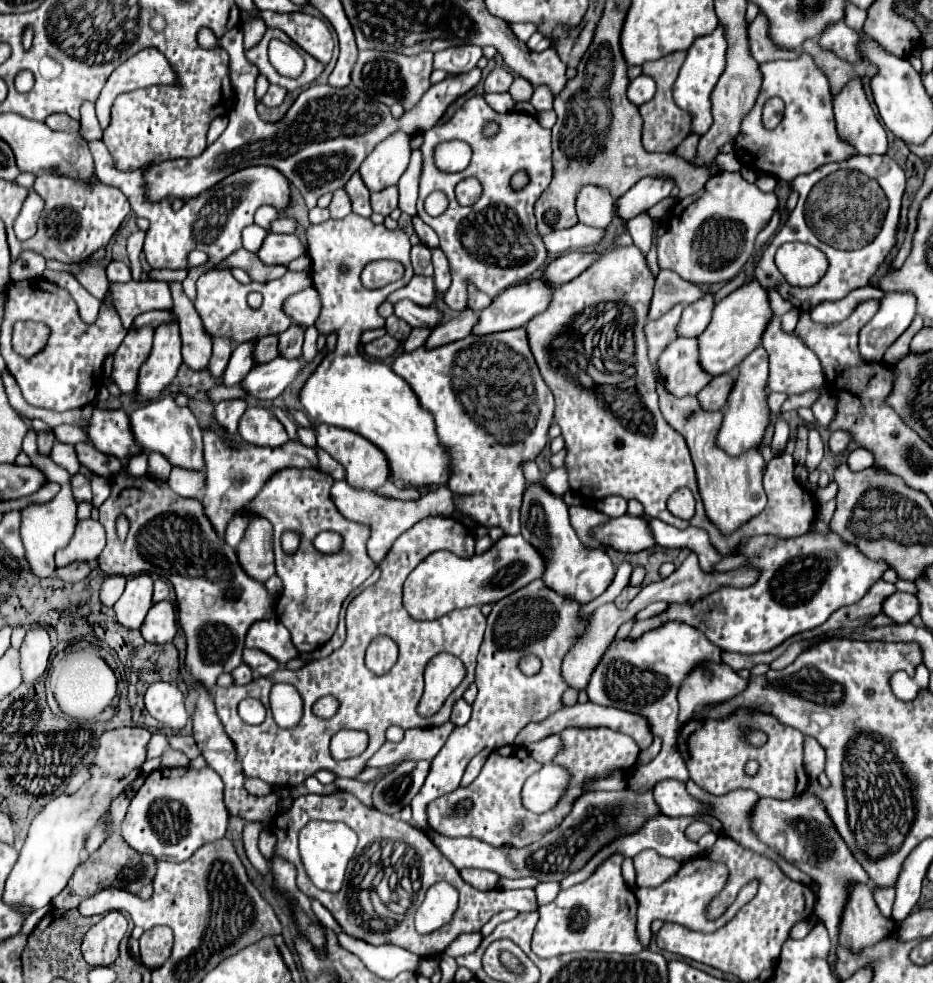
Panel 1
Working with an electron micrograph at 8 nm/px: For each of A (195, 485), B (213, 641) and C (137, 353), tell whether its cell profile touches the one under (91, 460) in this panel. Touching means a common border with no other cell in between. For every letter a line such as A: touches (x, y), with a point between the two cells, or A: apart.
A: apart
B: touches (117, 470)
C: apart

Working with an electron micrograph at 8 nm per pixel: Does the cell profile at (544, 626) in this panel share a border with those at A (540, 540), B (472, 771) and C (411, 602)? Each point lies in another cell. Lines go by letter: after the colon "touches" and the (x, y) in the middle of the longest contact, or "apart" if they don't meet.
A: touches (560, 593)
B: touches (471, 760)
C: touches (516, 591)

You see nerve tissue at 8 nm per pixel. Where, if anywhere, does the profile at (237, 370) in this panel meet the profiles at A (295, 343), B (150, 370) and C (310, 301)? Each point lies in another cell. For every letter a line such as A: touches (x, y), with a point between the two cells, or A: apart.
A: apart
B: apart
C: apart

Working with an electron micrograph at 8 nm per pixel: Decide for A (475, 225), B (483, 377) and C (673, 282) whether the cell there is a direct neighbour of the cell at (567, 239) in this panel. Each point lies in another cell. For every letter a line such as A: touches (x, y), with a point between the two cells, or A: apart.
A: touches (545, 247)
B: apart
C: apart

